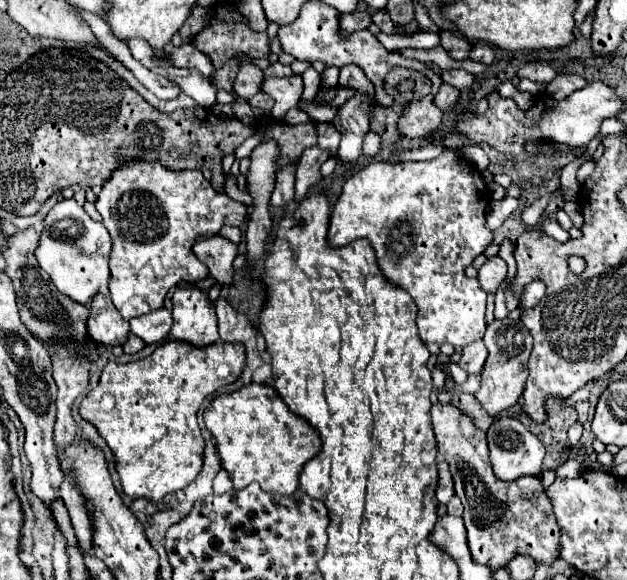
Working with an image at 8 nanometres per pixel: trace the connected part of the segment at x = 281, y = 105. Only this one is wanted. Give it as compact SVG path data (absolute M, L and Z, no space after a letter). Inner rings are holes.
M300 76L290 78L264 78L260 84L260 92L272 96L276 100L276 112L278 120L284 118L284 114L300 100L304 90Z

